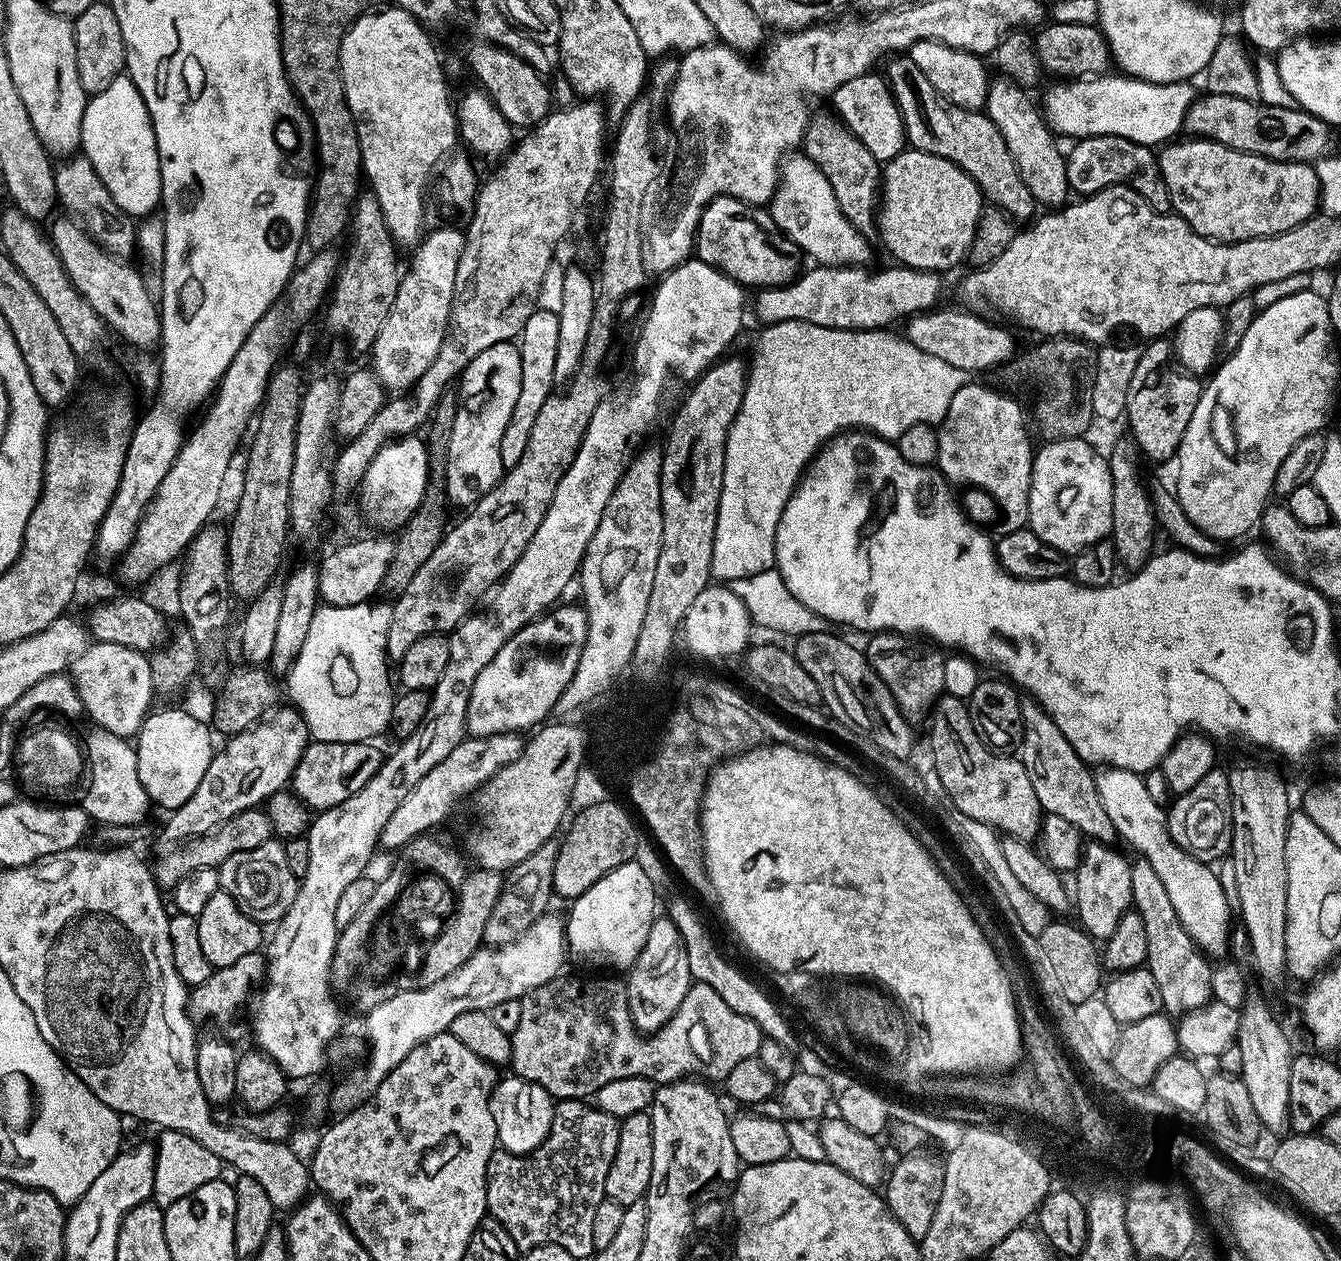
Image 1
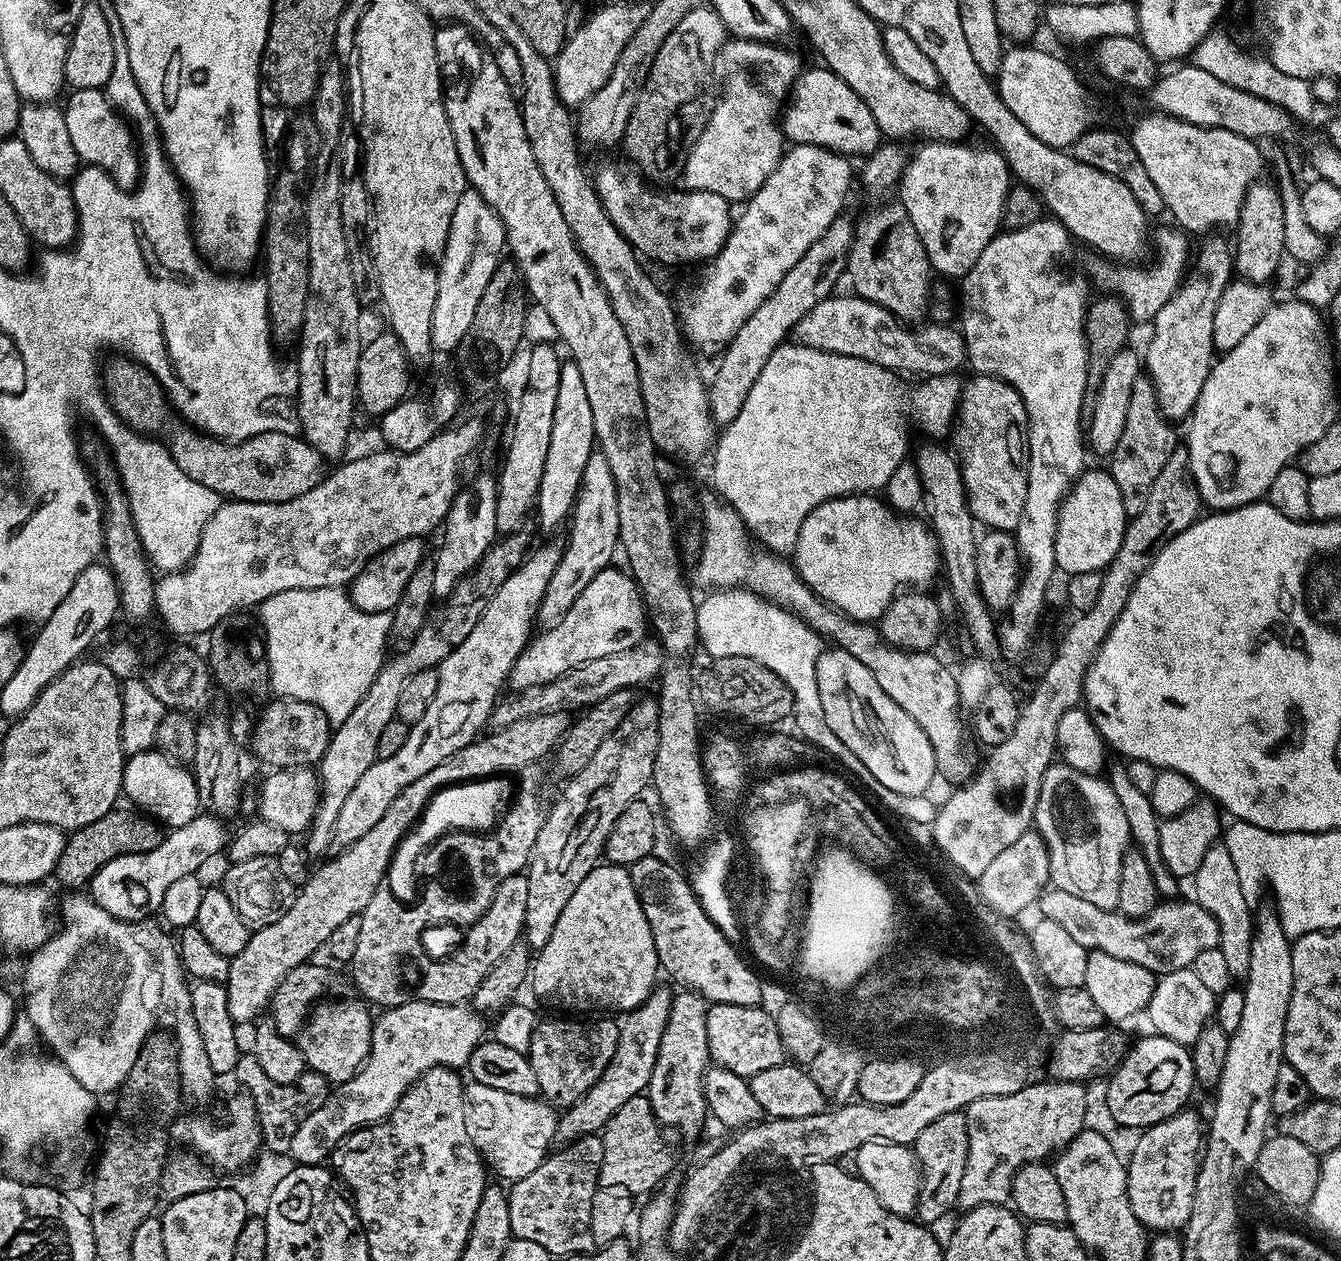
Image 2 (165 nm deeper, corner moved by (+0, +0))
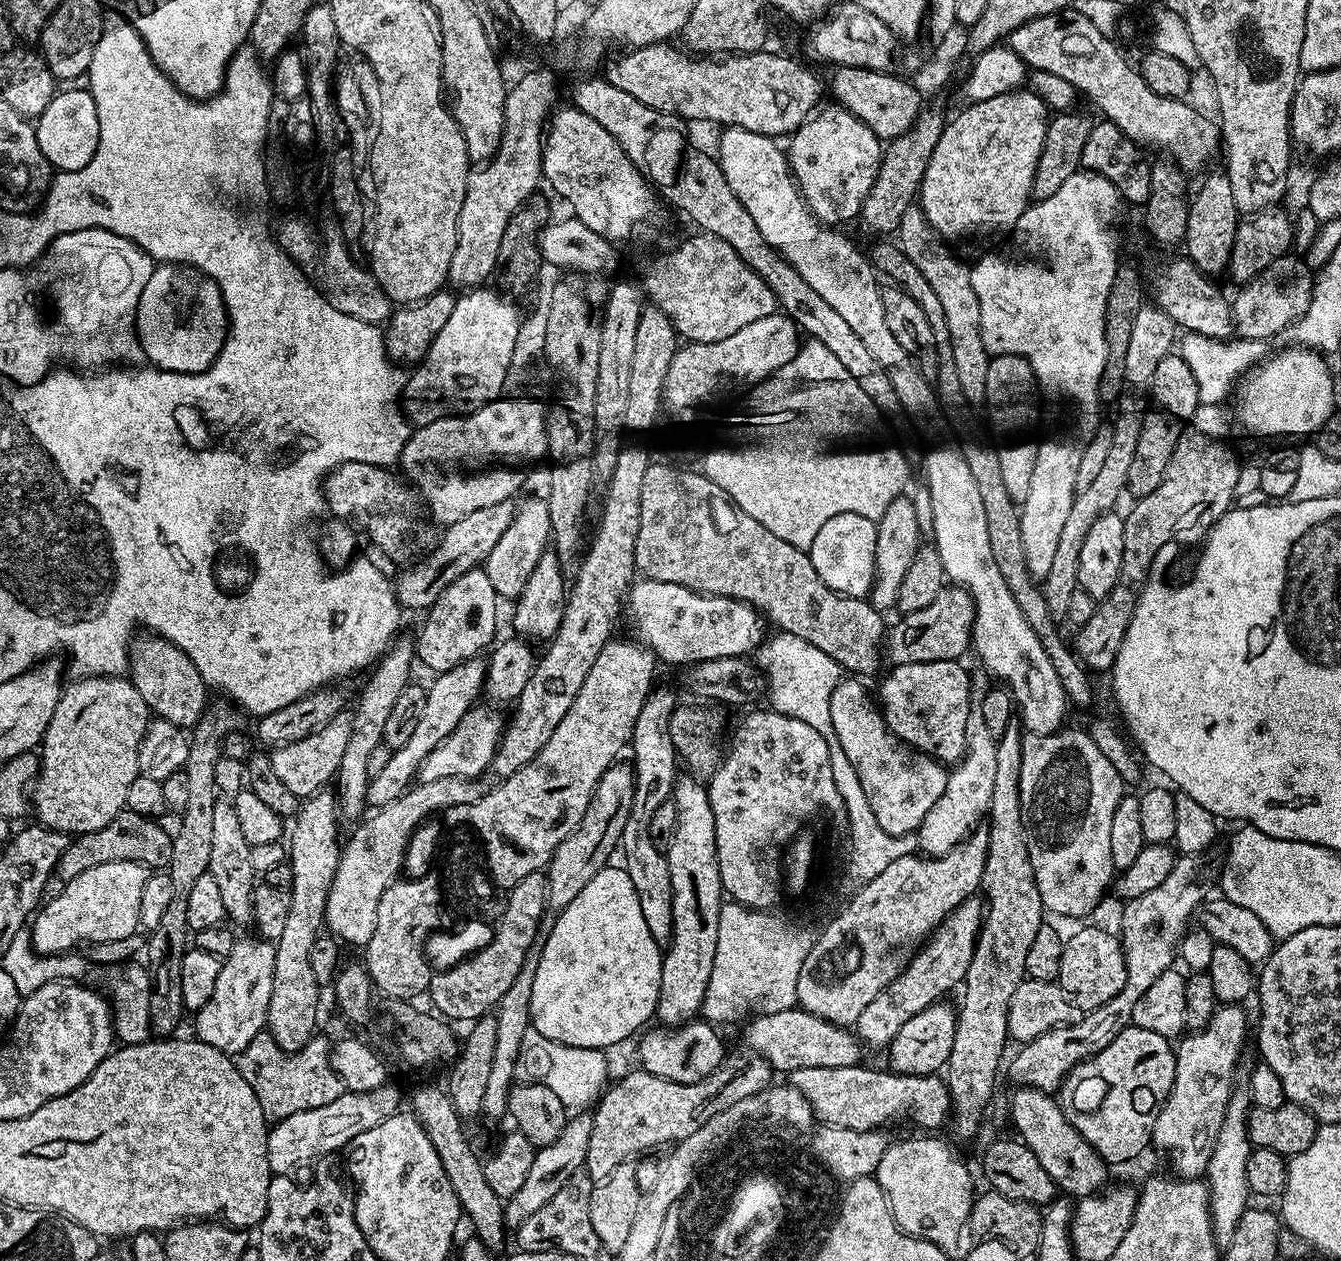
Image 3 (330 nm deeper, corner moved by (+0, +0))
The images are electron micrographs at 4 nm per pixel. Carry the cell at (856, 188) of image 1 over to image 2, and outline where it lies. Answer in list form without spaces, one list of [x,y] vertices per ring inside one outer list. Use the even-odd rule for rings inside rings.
[[[884,202],[873,207],[876,208],[873,212],[868,212],[861,220],[855,221],[852,245],[848,248],[846,280],[852,283],[851,291],[855,295],[890,310],[901,322],[912,326],[929,315],[934,273],[932,263],[928,261],[928,255],[922,246],[922,238],[918,238],[918,230],[914,230],[914,222],[910,222],[910,214],[906,214],[903,204],[888,203],[892,202]]]

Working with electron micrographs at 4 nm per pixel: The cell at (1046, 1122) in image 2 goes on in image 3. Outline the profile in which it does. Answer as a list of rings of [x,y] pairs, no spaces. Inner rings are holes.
[[[1204,854],[1181,855],[1174,862],[1170,874],[1154,890],[1149,890],[1123,905],[1124,917],[1120,924],[1124,927],[1122,943],[1126,958],[1126,986],[1122,986],[1122,990],[1118,990],[1118,994],[1114,994],[1114,998],[1110,998],[1106,1006],[1081,1015],[1075,1024],[1056,1028],[1053,1032],[1039,1036],[1034,1044],[1035,1047],[1040,1047],[1040,1060],[1020,1060],[1016,1064],[1016,1076],[1021,1085],[1051,1093],[1052,1084],[1063,1085],[1064,1077],[1072,1071],[1077,1059],[1076,1047],[1079,1044],[1079,1055],[1087,1058],[1110,1046],[1110,1042],[1114,1042],[1114,1038],[1118,1038],[1122,1030],[1130,1027],[1138,998],[1142,998],[1142,994],[1150,990],[1150,985],[1173,967],[1178,956],[1180,939],[1189,927],[1188,919],[1191,916],[1193,919],[1200,905],[1209,899],[1211,892],[1208,891],[1214,888],[1218,868],[1217,865],[1212,865],[1208,858]]]

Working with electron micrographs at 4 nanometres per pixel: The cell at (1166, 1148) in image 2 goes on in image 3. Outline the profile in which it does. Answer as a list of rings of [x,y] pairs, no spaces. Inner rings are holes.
[[[1238,1004],[1217,1007],[1207,1026],[1185,1035],[1179,1041],[1180,1048],[1178,1044],[1175,1049],[1174,1086],[1154,1122],[1150,1144],[1153,1149],[1156,1147],[1164,1152],[1165,1158],[1172,1163],[1171,1171],[1185,1180],[1203,1177],[1208,1171],[1210,1154],[1218,1130],[1222,1130],[1228,1099],[1232,1097],[1236,1063],[1240,1060],[1244,1039],[1250,1036],[1250,1024],[1248,1028],[1244,1010]]]

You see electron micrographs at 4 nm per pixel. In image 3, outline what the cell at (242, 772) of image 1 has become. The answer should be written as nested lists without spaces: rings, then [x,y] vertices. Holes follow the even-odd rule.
[[[106,862],[102,866],[90,866],[90,870],[78,874],[58,898],[47,901],[35,913],[30,924],[34,948],[41,956],[54,956],[71,953],[85,942],[109,942],[134,935],[140,928],[142,890],[149,875],[150,869],[138,862]]]

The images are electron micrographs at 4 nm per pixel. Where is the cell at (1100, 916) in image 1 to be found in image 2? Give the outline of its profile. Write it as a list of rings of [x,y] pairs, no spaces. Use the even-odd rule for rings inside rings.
[[[1063,762],[1052,763],[1042,778],[1034,828],[1048,848],[1051,887],[1066,890],[1066,894],[1074,894],[1074,898],[1083,898],[1102,910],[1115,910],[1118,906],[1118,874],[1122,874],[1122,858],[1130,847],[1130,837],[1126,814],[1122,814],[1118,794],[1114,794],[1107,779],[1074,770]]]

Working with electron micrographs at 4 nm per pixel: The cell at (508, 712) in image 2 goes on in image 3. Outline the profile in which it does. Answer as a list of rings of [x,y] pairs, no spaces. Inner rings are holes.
[[[474,706],[454,726],[454,730],[440,745],[422,762],[418,776],[423,783],[434,782],[442,778],[480,778],[492,767],[494,754],[500,748],[500,738],[506,727],[505,717],[500,717],[499,707],[480,708]]]

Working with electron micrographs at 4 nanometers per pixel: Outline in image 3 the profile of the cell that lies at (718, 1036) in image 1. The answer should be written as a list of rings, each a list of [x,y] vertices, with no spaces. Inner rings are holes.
[[[799,1006],[781,1010],[778,1013],[756,1014],[752,1018],[752,1022],[744,1032],[744,1040],[748,1043],[747,1051],[762,1057],[777,1073],[791,1074],[794,1070],[810,1066],[854,1066],[861,1063],[860,1048],[862,1049],[862,1044],[855,1031],[839,1024],[826,1022]]]

